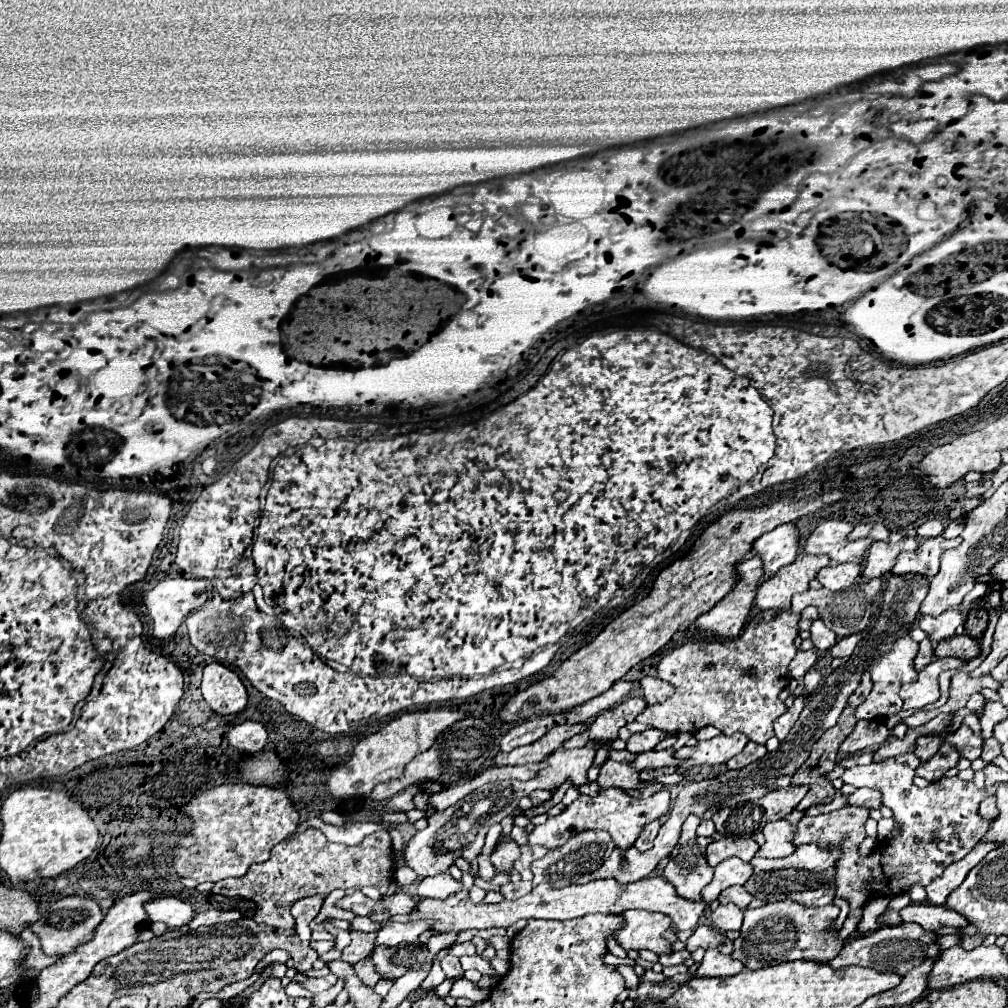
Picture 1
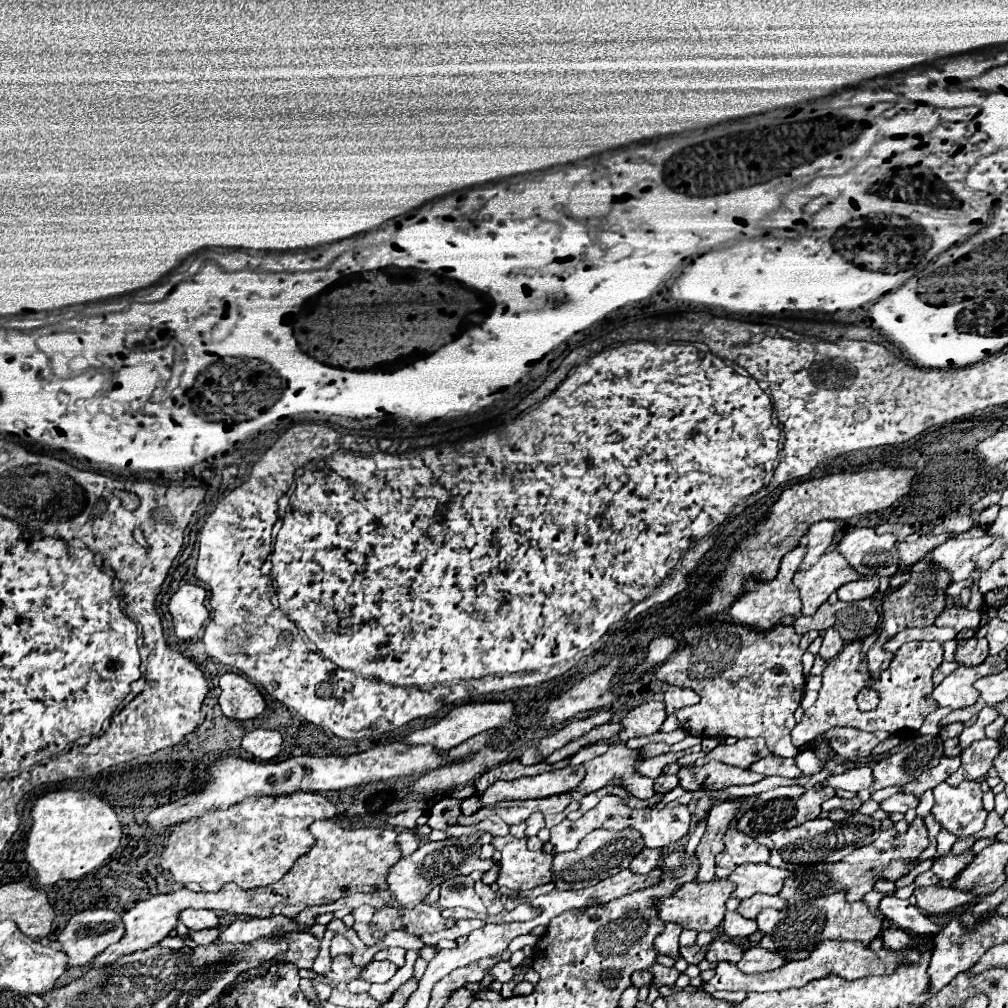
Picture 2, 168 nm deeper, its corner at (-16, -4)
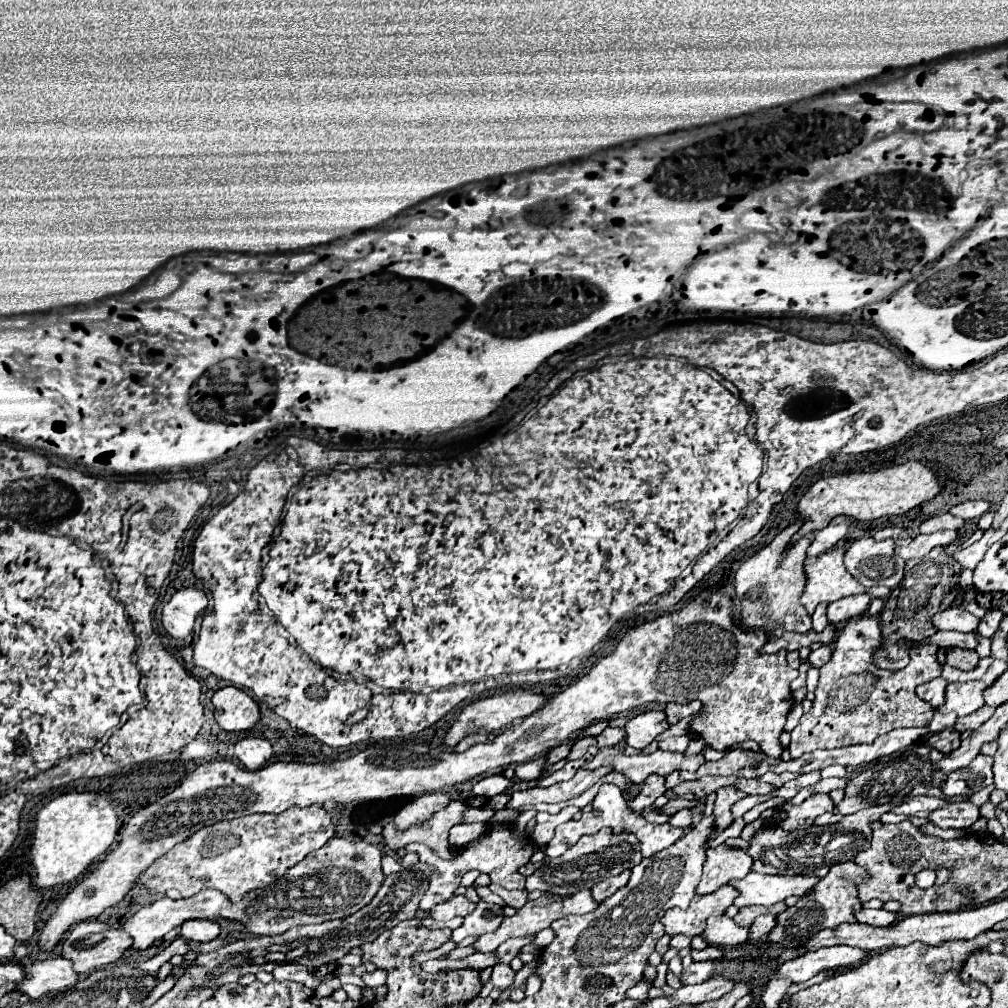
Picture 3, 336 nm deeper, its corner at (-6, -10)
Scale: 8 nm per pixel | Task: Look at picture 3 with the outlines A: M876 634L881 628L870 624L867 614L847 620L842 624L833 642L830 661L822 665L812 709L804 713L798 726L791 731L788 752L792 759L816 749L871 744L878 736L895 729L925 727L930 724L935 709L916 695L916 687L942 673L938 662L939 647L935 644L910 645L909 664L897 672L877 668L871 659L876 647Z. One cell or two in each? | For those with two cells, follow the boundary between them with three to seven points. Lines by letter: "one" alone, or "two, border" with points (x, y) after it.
A: one

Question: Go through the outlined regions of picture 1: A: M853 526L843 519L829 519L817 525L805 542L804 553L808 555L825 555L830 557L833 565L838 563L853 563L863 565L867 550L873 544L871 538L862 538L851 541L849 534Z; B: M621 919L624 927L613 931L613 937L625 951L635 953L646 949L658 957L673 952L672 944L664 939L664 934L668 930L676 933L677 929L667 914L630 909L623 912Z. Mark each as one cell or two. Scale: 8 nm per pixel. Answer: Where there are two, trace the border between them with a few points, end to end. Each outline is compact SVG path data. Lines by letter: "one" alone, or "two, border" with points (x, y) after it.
A: one
B: one

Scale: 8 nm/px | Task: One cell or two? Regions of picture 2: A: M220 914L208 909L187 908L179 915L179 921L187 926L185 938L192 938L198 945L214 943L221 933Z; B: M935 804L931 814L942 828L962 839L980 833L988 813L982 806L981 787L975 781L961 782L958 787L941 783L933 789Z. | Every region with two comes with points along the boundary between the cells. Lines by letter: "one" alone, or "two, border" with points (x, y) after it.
A: two, border (219, 927), (204, 929), (189, 931)
B: one

